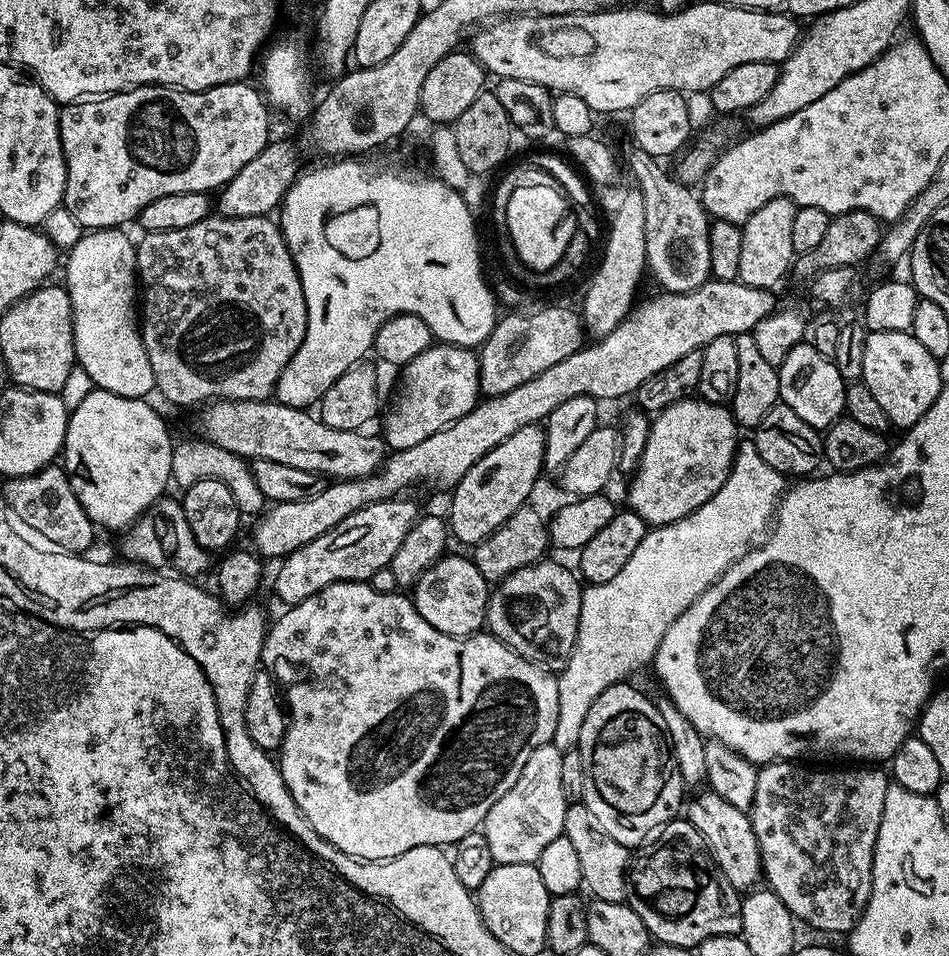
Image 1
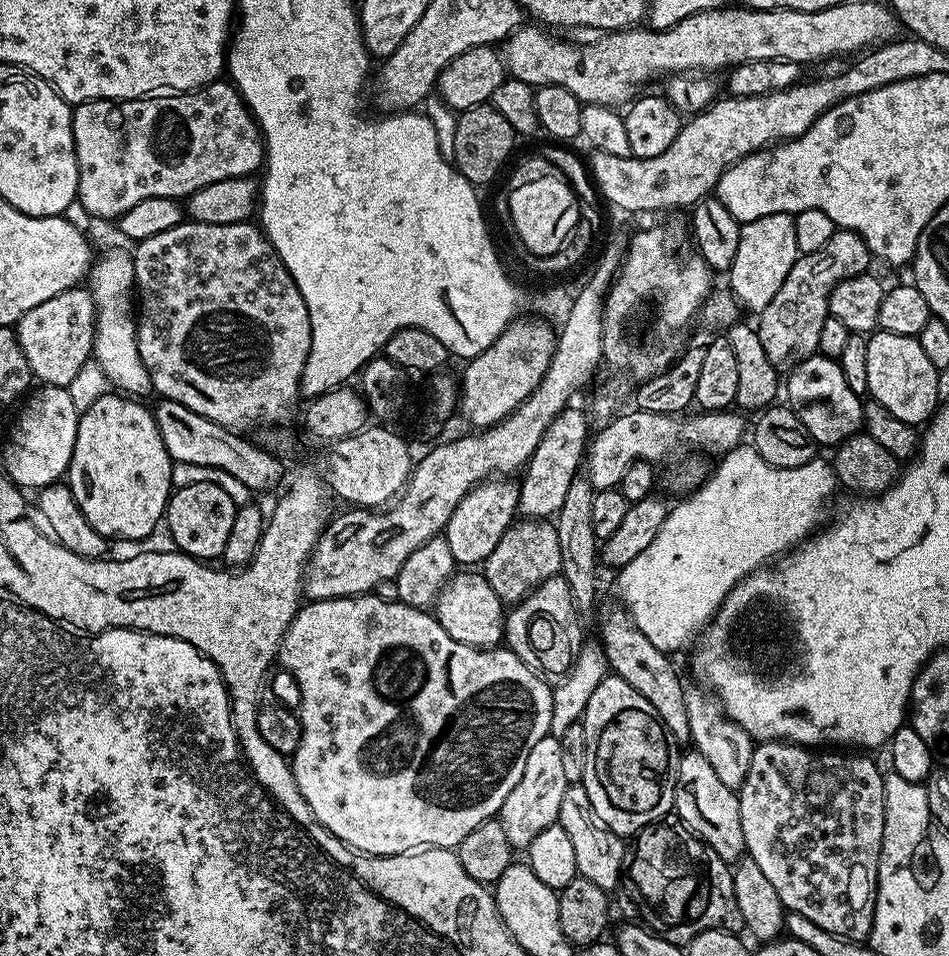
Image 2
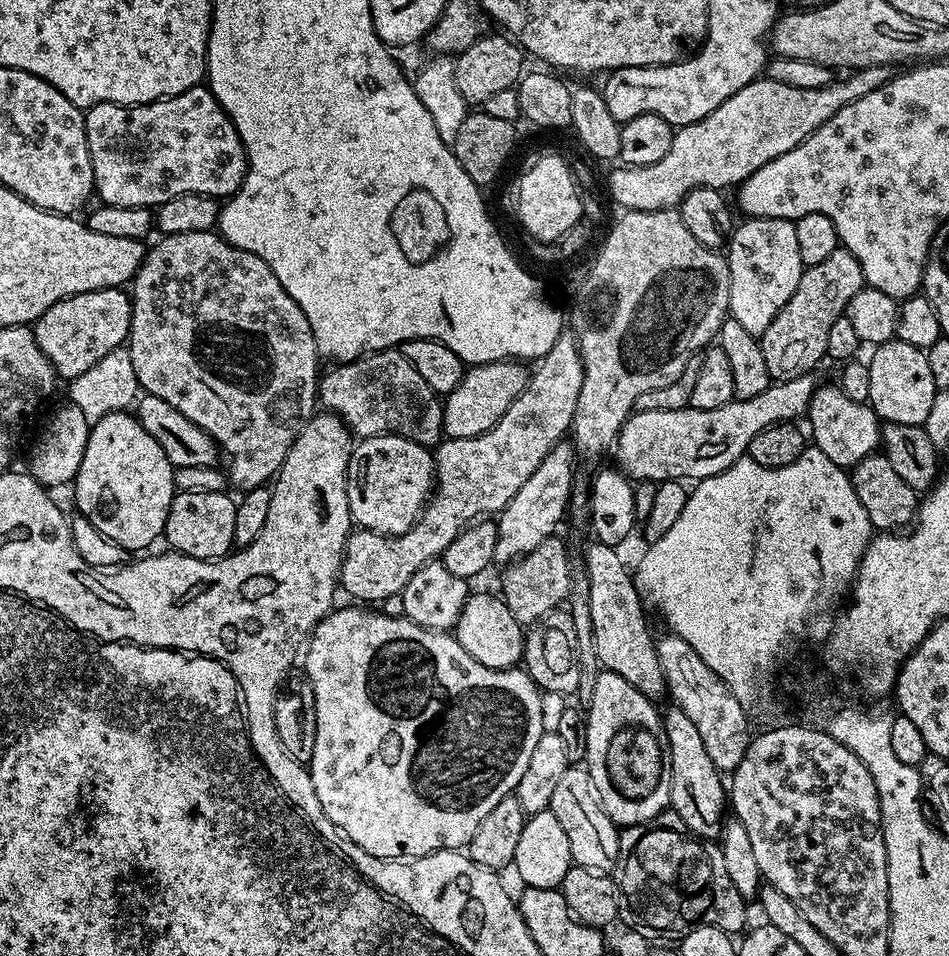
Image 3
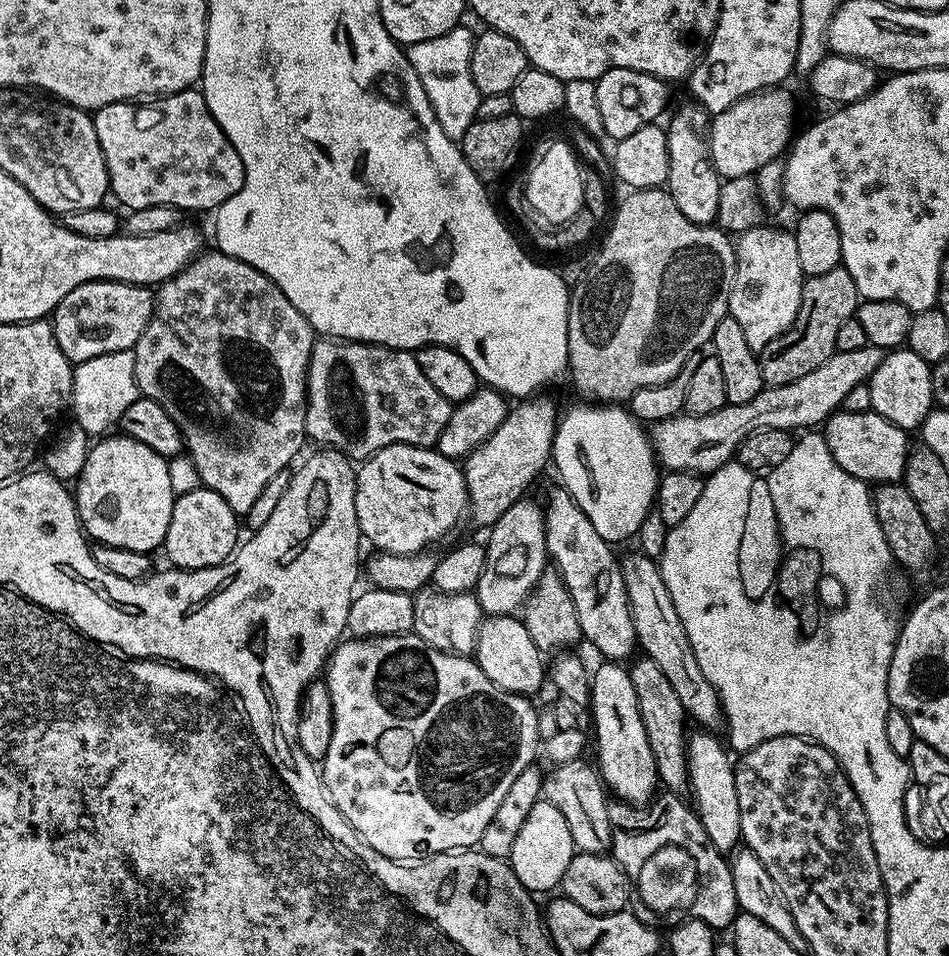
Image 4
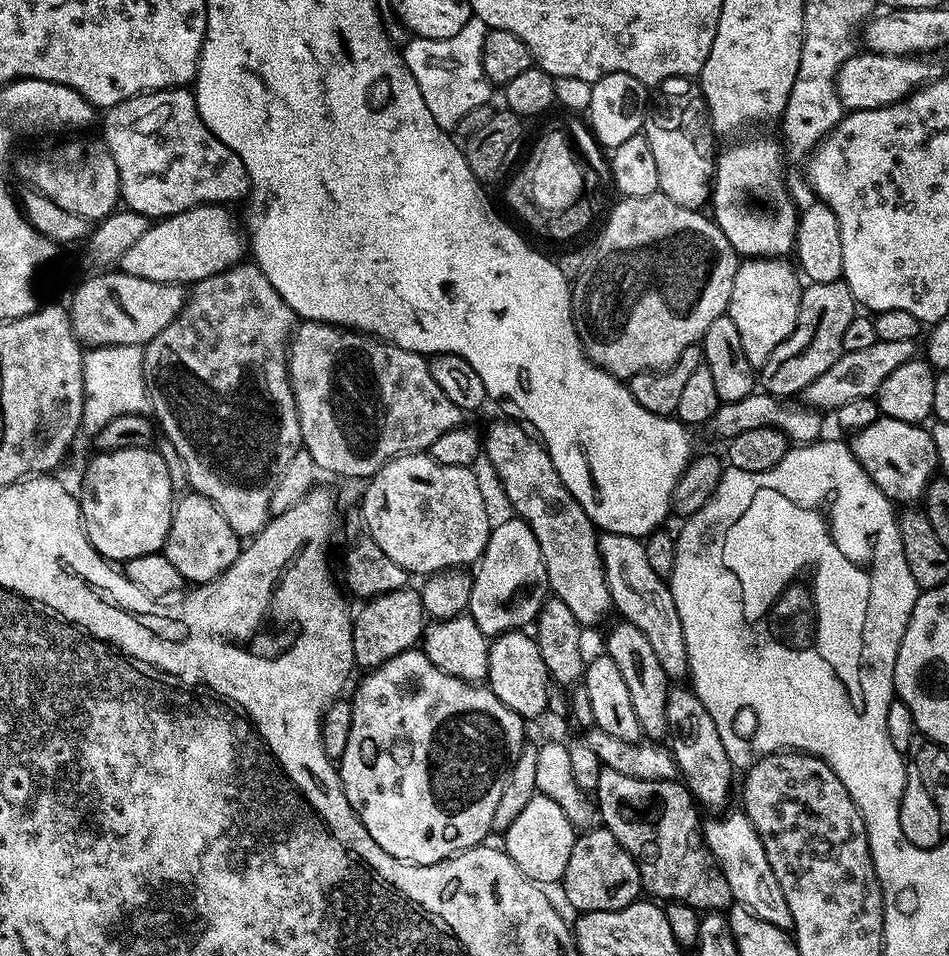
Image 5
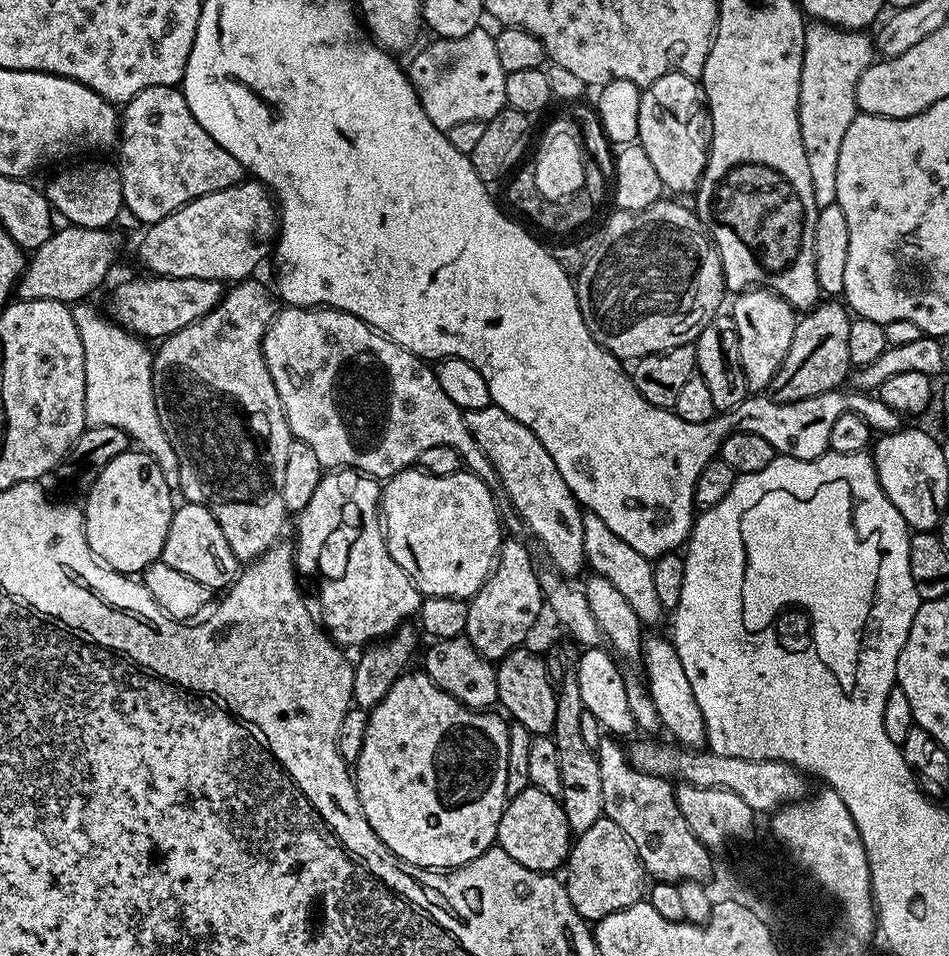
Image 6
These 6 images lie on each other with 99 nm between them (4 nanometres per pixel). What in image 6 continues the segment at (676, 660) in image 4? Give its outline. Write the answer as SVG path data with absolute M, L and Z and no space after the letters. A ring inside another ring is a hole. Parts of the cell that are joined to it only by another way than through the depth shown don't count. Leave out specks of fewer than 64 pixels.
M585 511L582 518L582 542L587 567L592 568L591 571L595 575L607 578L625 596L634 614L638 614L641 624L651 626L658 623L663 616L665 619L666 609L662 606L662 601L658 598L656 587L654 587L653 561L638 554L634 546L622 542L622 538L618 538L618 534L614 534L614 530L610 530L610 526L606 526L602 518L598 518L598 514L590 511Z

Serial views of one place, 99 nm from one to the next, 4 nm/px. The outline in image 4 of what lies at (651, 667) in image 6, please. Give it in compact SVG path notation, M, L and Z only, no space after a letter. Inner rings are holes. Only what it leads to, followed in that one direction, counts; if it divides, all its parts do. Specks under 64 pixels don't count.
M696 730L689 735L688 781L690 793L696 798L694 812L700 815L700 824L708 835L707 843L712 844L719 852L732 854L741 843L736 770L733 757L728 757L729 749L725 741L721 737L720 741L716 735L712 730Z

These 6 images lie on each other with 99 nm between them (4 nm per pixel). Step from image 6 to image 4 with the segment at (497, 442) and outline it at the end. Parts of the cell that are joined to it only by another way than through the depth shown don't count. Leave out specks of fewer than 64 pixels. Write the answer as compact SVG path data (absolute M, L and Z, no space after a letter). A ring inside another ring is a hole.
M556 486L542 507L548 555L574 602L581 637L589 640L604 655L605 661L627 661L637 651L638 645L630 602L626 598L626 582L622 582L620 560L612 553L615 552L613 545L590 526L590 518L582 514L563 486Z

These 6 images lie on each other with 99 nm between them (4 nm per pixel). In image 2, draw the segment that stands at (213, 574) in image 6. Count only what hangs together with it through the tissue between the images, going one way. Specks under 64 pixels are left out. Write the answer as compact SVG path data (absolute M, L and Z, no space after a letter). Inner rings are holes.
M197 482L175 489L168 497L166 509L166 528L168 524L168 532L176 543L173 545L185 556L193 556L195 560L212 562L215 556L216 559L223 557L237 507L225 490L212 482Z

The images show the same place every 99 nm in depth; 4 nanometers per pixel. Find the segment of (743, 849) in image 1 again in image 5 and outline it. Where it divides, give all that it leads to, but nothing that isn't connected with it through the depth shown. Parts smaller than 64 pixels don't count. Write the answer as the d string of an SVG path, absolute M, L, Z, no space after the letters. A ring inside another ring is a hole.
M620 618L617 624L608 632L604 640L603 651L622 670L622 678L626 681L626 690L630 693L630 702L634 706L634 714L638 717L641 733L649 741L660 742L668 736L666 720L666 702L670 677L662 670L662 662L658 662L658 654L654 654L646 634L638 630L630 621Z

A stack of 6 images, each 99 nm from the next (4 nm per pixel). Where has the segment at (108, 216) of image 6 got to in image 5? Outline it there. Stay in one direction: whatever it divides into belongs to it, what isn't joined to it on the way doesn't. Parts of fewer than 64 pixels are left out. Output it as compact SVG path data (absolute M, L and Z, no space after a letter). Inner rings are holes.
M100 138L68 140L45 152L28 152L17 162L16 168L29 189L41 192L50 202L62 206L62 210L85 216L90 222L105 220L111 212L117 211L122 200L118 166L114 166L114 158Z

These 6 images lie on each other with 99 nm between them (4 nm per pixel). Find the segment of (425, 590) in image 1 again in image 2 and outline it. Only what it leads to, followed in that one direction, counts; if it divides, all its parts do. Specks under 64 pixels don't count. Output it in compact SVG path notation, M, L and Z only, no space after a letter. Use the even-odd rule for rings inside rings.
M460 570L448 581L434 605L436 620L458 642L475 648L495 648L504 640L504 617L506 608L490 590L490 582L476 570Z

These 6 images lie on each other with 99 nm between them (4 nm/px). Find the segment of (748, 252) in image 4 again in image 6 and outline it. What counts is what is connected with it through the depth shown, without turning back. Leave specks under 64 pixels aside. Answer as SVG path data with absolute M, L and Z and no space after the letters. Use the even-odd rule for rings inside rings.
M759 286L739 293L735 299L730 315L738 330L738 350L742 354L742 370L746 374L749 389L753 393L760 394L767 389L774 374L778 374L786 358L786 350L790 350L790 342L794 342L798 312L776 292L769 292L768 289Z

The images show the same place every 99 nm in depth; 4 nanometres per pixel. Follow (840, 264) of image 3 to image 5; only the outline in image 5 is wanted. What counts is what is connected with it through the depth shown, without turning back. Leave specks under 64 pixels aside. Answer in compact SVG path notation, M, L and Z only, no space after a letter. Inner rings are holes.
M843 279L821 284L809 283L800 293L800 309L796 328L778 346L774 354L758 369L758 384L768 395L777 398L796 398L820 377L825 370L830 370L834 362L842 355L842 334L846 326L858 315L856 299L852 297L850 286Z

